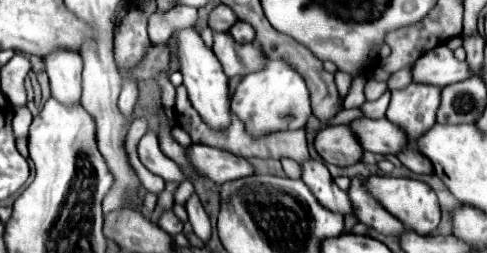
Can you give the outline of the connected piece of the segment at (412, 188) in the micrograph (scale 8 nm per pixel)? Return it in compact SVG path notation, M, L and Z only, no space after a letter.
M370 176L370 192L382 200L382 206L388 212L394 212L404 226L414 228L418 234L432 234L440 222L440 206L434 190L422 182L422 180L410 180L410 178L394 178L394 176Z

